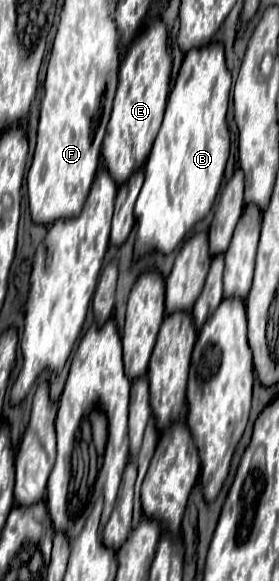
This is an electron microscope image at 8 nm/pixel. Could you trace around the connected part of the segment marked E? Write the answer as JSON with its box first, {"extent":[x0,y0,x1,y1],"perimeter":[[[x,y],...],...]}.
{"extent":[103,21,171,185],"perimeter":[[[163,21],[151,23],[131,43],[119,67],[119,85],[113,103],[113,113],[103,139],[103,159],[111,177],[121,185],[127,177],[145,165],[155,133],[159,131],[165,103],[169,95],[171,55],[167,49],[167,25]]]}

